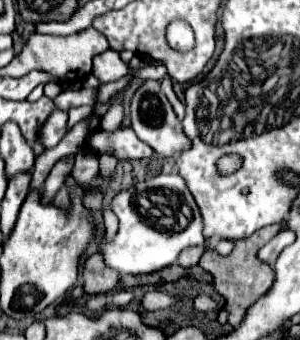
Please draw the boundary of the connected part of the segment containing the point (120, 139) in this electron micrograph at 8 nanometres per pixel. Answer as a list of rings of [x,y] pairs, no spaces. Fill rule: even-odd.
[[[103,129],[95,131],[89,137],[89,147],[101,153],[115,153],[117,161],[125,159],[145,159],[153,155],[153,149],[139,141],[139,137],[131,129],[119,129],[119,133],[103,133]]]

